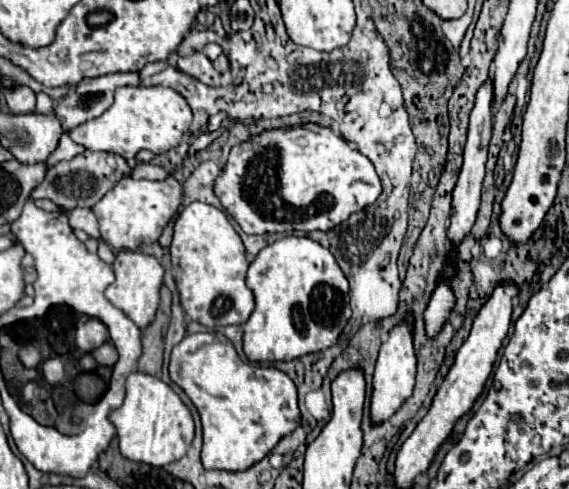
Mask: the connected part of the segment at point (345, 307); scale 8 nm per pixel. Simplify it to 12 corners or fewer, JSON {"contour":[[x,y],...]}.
{"contour":[[286,236],[246,274],[250,362],[336,344],[352,316],[330,250]]}

